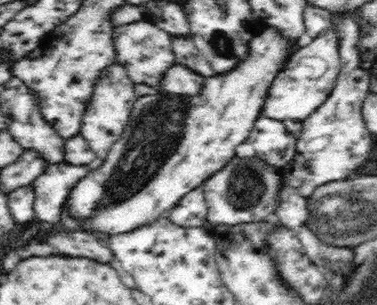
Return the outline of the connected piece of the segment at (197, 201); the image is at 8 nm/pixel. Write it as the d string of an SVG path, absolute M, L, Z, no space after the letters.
M196 187L178 199L178 204L175 204L166 216L174 224L184 228L206 226L207 204L202 187Z

